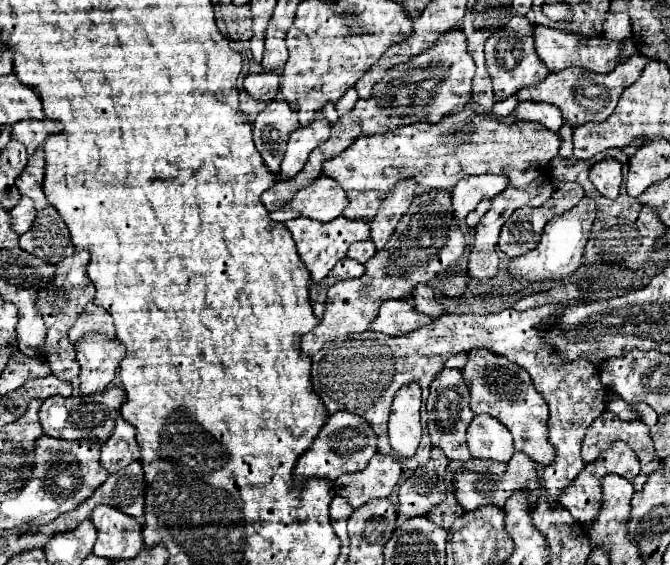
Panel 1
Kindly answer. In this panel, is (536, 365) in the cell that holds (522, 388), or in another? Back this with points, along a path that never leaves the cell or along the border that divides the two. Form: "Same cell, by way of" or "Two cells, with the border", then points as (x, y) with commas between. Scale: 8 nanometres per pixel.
Two cells, with the border (497, 354), (507, 356), (508, 360), (519, 364), (522, 368), (525, 368), (525, 371), (528, 371), (536, 390), (540, 392), (548, 405), (548, 419)

